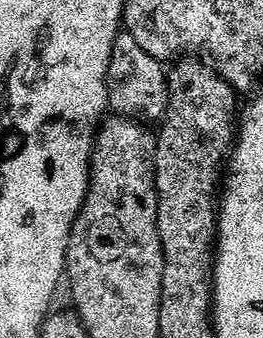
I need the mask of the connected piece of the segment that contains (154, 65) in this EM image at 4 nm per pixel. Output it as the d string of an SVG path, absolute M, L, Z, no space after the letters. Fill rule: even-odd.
M120 31L113 42L113 50L109 54L109 70L107 71L107 99L110 107L116 113L128 118L138 118L140 121L162 121L163 113L167 111L167 72L164 65L157 58L145 54L141 46L137 46L137 38L133 38L127 31Z

